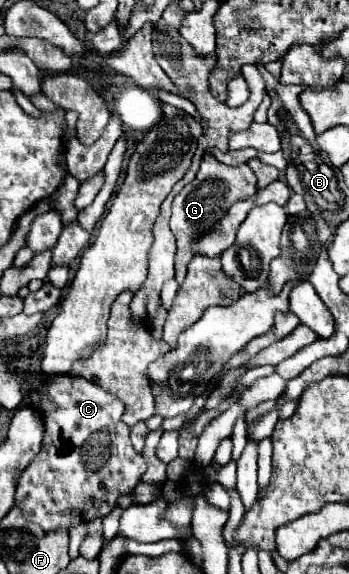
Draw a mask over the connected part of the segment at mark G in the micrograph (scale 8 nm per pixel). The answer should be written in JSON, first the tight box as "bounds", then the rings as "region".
{"bounds":[170,153,258,283],"region":[[[204,153],[200,171],[196,175],[196,179],[186,185],[172,203],[172,217],[170,217],[170,229],[176,237],[178,243],[178,251],[176,251],[176,281],[182,283],[184,275],[186,275],[186,265],[188,261],[194,257],[192,249],[190,249],[190,241],[212,229],[222,217],[224,213],[228,213],[228,209],[232,207],[234,201],[240,199],[248,199],[258,191],[256,187],[256,175],[248,165],[240,165],[240,167],[230,167],[220,163],[212,153]]]}

